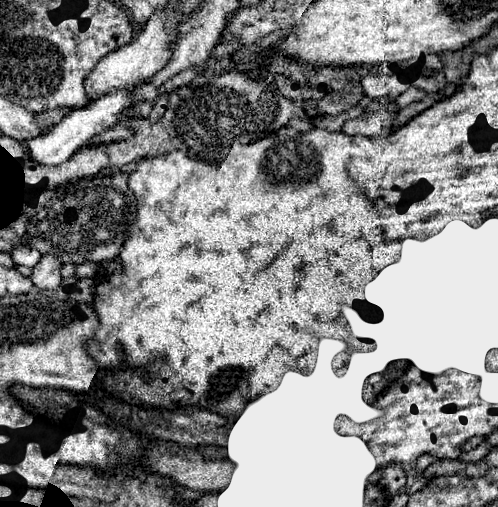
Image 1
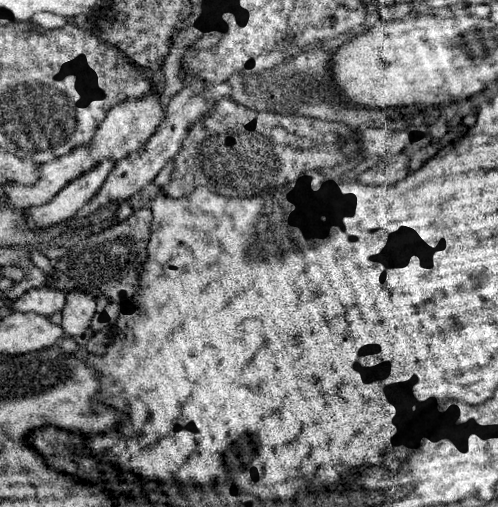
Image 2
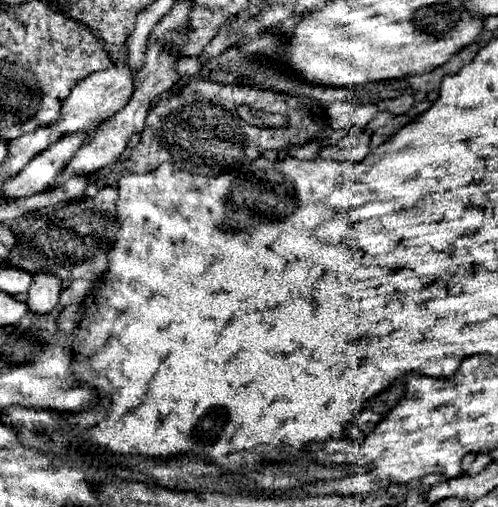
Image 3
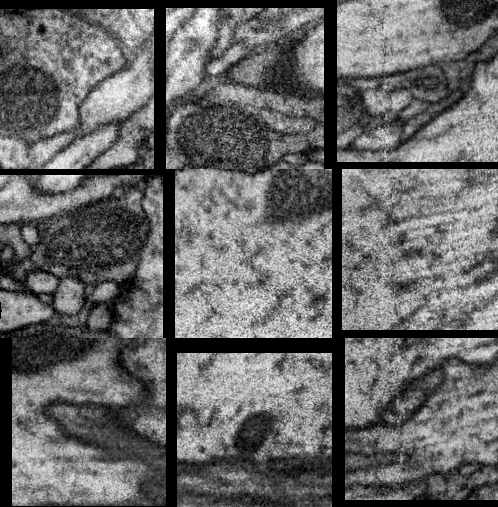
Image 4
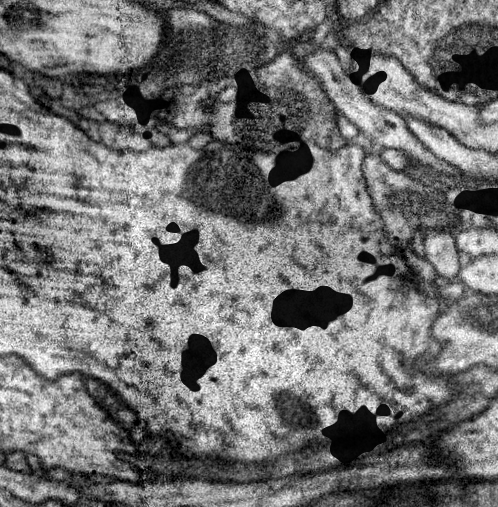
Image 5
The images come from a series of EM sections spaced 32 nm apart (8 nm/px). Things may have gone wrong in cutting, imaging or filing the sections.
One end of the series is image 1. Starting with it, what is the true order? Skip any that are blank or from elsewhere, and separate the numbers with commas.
1, 4, 3, 2, 5

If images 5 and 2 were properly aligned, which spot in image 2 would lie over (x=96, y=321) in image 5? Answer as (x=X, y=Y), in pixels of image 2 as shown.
(x=428, y=351)

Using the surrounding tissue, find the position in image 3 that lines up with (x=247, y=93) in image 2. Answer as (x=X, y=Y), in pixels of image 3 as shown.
(x=212, y=69)

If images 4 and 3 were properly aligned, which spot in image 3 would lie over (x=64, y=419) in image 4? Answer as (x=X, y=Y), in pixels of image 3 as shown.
(x=23, y=426)

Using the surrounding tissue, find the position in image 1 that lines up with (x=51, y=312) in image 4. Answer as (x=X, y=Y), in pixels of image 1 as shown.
(x=30, y=286)

